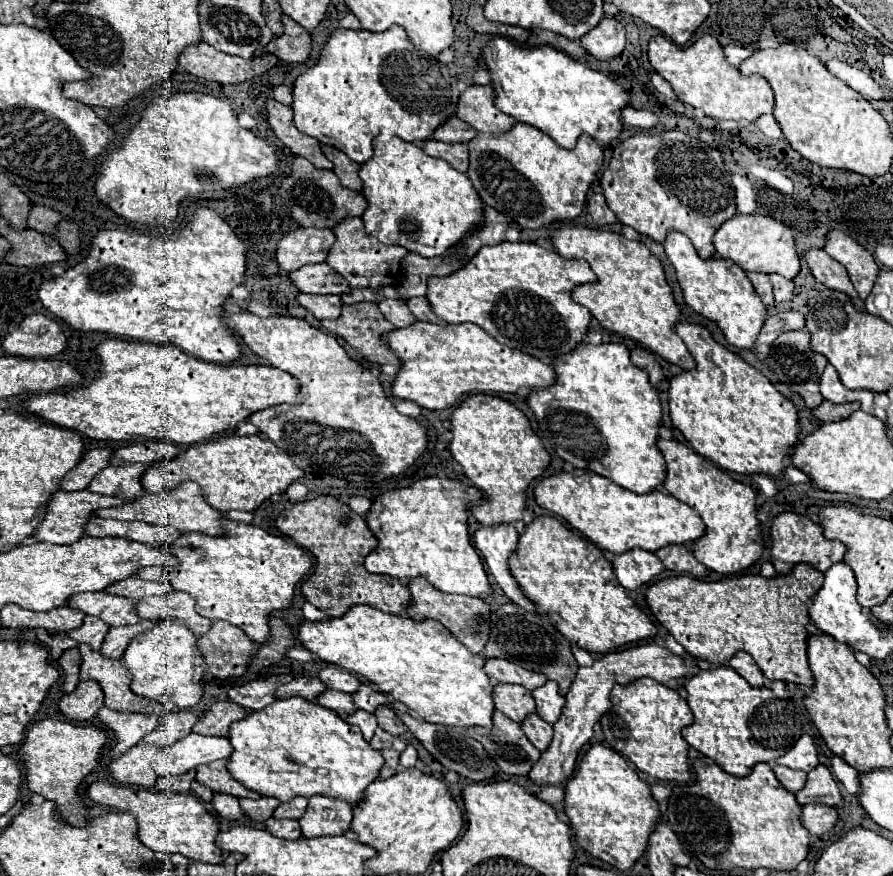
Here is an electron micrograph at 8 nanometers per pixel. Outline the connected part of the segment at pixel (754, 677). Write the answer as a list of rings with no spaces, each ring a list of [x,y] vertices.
[[[737,652],[731,660],[729,666],[739,672],[753,688],[761,688],[763,686],[763,672],[759,670],[759,666],[755,664],[755,660],[747,654],[747,652]]]

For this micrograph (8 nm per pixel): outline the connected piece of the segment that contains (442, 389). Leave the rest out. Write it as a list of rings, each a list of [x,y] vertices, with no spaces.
[[[413,322],[407,328],[385,332],[381,340],[401,362],[397,378],[391,386],[393,396],[399,400],[411,400],[427,410],[449,408],[467,394],[517,392],[519,388],[537,390],[547,388],[555,380],[551,366],[529,354],[499,344],[483,328],[469,322],[457,326]]]

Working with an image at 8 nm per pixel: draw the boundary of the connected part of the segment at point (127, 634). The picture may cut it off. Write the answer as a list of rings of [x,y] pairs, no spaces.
[[[143,620],[135,626],[119,626],[119,628],[109,628],[103,646],[101,646],[101,654],[111,658],[111,660],[119,660],[127,648],[127,644],[135,638],[135,634],[147,630],[151,626],[151,620]]]

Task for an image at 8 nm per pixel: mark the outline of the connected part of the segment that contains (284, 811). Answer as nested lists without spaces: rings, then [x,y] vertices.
[[[295,796],[289,802],[281,802],[275,810],[275,818],[295,818],[299,820],[307,808],[307,798],[305,796]]]

